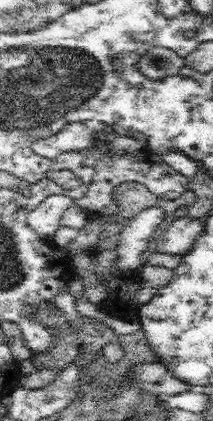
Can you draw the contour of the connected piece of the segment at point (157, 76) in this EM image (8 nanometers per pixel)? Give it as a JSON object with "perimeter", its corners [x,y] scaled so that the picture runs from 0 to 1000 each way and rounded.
{"perimeter":[[[737,109],[700,116],[653,140],[653,169],[714,190],[756,190],[770,183],[831,176],[864,154],[864,138],[784,112]]]}

